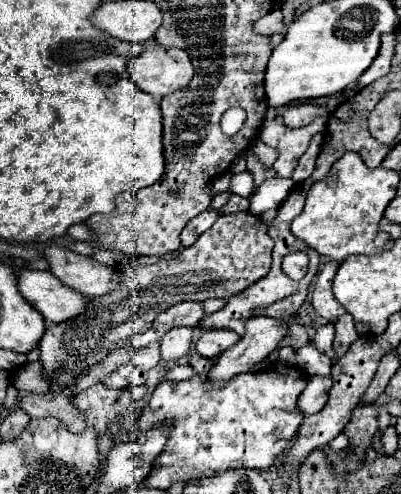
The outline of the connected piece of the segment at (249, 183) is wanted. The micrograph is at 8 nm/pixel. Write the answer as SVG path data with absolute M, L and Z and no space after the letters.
M244 172L232 174L230 182L230 190L238 196L250 196L254 188L254 179L250 174L249 177L244 175Z

